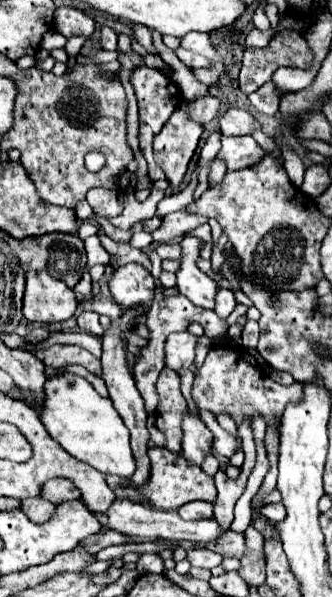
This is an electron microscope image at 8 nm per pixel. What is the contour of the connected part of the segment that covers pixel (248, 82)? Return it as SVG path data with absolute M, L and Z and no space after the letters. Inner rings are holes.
M297 31L279 33L269 47L245 49L239 74L239 89L249 95L267 83L279 67L307 69L313 63L313 51L305 43L305 35Z

